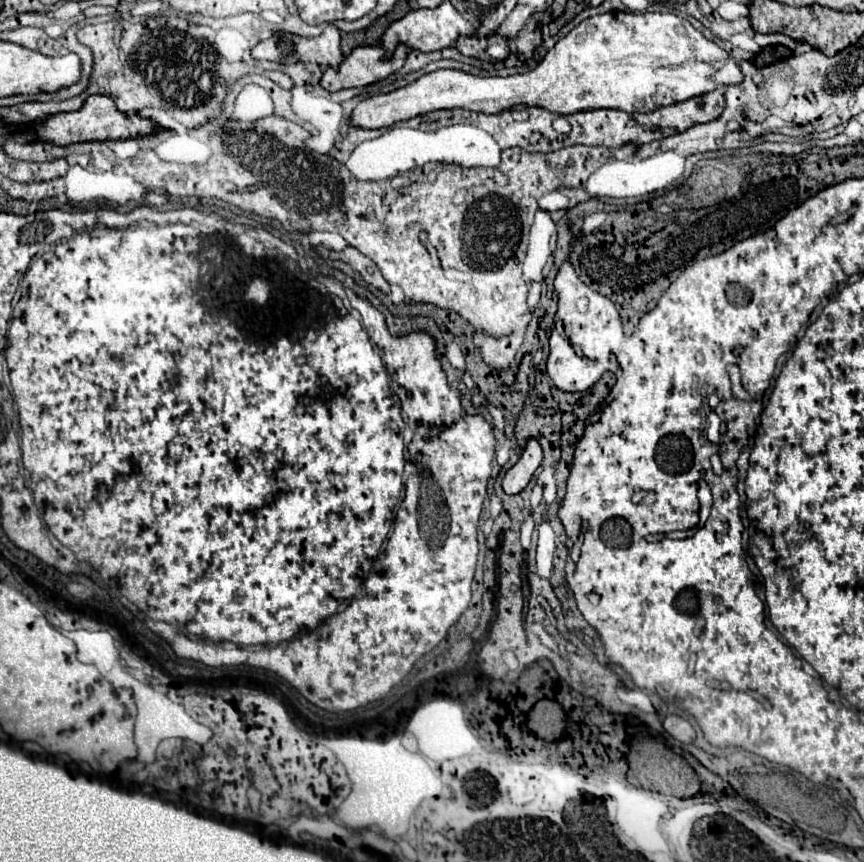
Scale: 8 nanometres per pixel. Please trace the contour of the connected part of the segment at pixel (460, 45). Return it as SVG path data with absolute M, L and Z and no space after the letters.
M472 35L472 37L458 37L456 49L458 49L462 55L470 55L470 57L490 63L498 62L491 59L488 53L484 53L484 49L482 49L482 45L480 45L480 39L478 39L476 35Z

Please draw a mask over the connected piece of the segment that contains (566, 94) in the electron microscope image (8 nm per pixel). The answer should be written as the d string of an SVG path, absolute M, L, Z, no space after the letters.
M612 11L588 17L576 25L530 73L478 77L456 69L438 69L406 87L360 101L348 125L384 129L430 111L458 107L478 113L500 113L514 105L534 105L558 115L592 109L652 113L660 107L710 93L720 85L740 81L742 73L736 61L722 47L696 31L688 19L672 13Z

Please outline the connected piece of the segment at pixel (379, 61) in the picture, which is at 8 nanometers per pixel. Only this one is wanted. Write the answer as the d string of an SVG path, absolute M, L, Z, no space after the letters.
M406 45L396 47L396 57L386 61L386 51L382 47L356 47L338 69L326 69L320 85L334 93L348 87L364 87L370 83L376 83L390 73L398 71L408 55Z

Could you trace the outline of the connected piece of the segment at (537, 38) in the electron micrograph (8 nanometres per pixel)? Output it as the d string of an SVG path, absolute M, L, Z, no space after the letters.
M530 17L530 19L524 23L524 27L518 31L518 35L514 37L514 43L516 43L520 55L532 57L534 49L542 43L540 19L538 19L538 17Z

